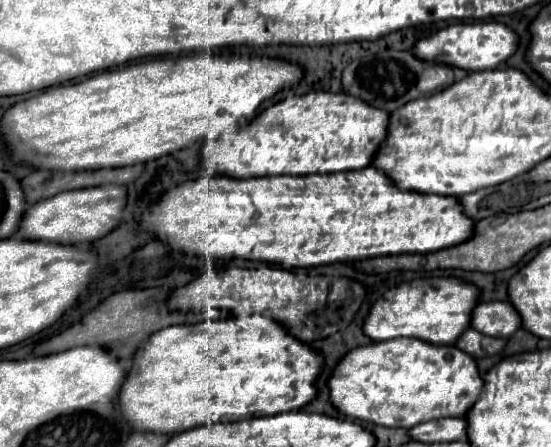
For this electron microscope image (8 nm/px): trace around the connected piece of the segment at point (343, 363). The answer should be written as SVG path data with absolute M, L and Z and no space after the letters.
M402 337L352 349L340 359L326 385L330 389L330 403L342 415L382 427L410 429L426 421L436 421L444 417L462 417L474 405L474 401L482 391L482 373L478 371L474 357L452 345L430 345L420 339Z

